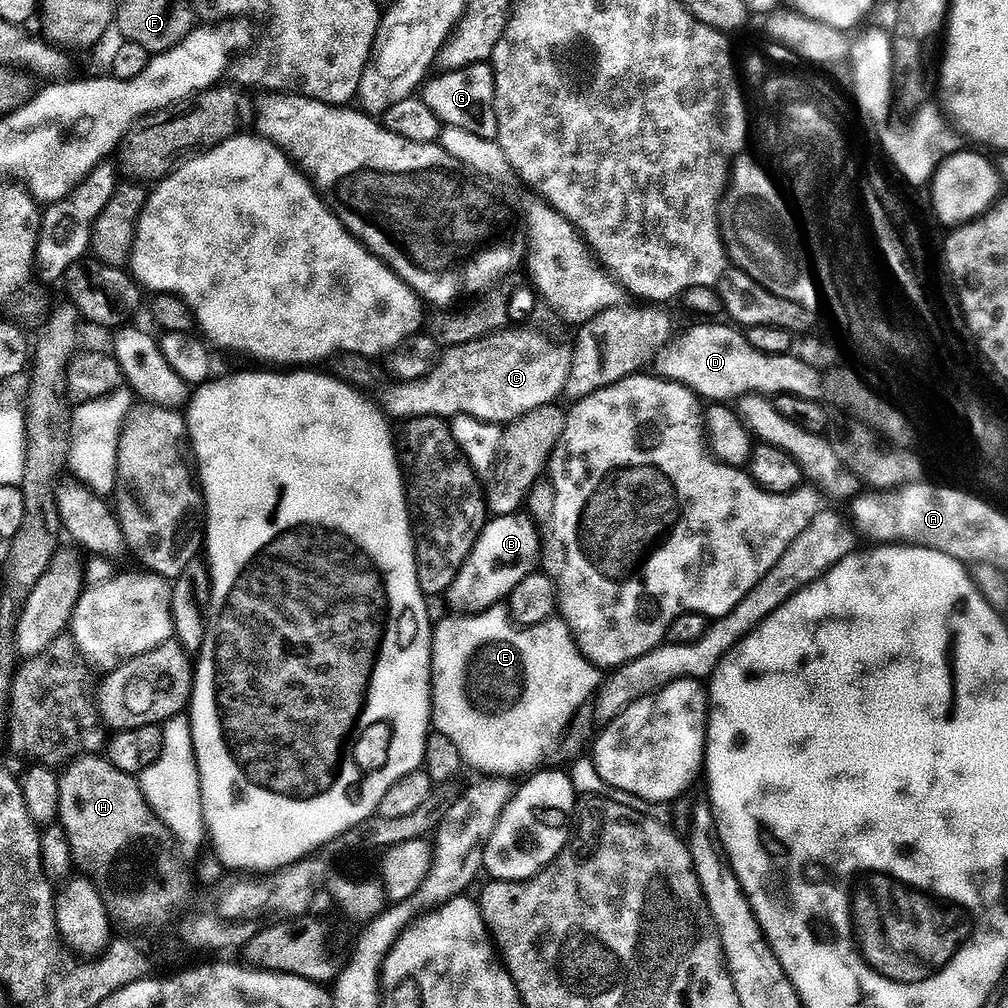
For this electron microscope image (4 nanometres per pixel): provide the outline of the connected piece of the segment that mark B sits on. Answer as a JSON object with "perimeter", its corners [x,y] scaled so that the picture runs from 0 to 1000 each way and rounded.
{"perimeter":[[[492,510],[481,519],[476,527],[474,538],[466,550],[466,554],[458,562],[454,573],[444,584],[443,594],[448,594],[451,604],[461,605],[471,609],[482,603],[493,602],[497,597],[503,596],[515,579],[528,568],[531,568],[538,560],[538,524],[531,520],[524,512],[504,512],[505,510]]]}

